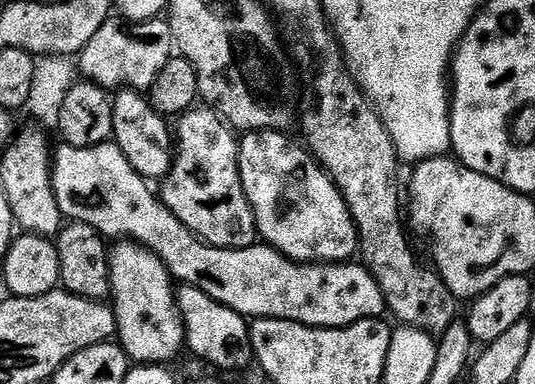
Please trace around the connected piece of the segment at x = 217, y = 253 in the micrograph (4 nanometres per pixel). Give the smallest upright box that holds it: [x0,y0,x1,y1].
[50,142,387,328]

